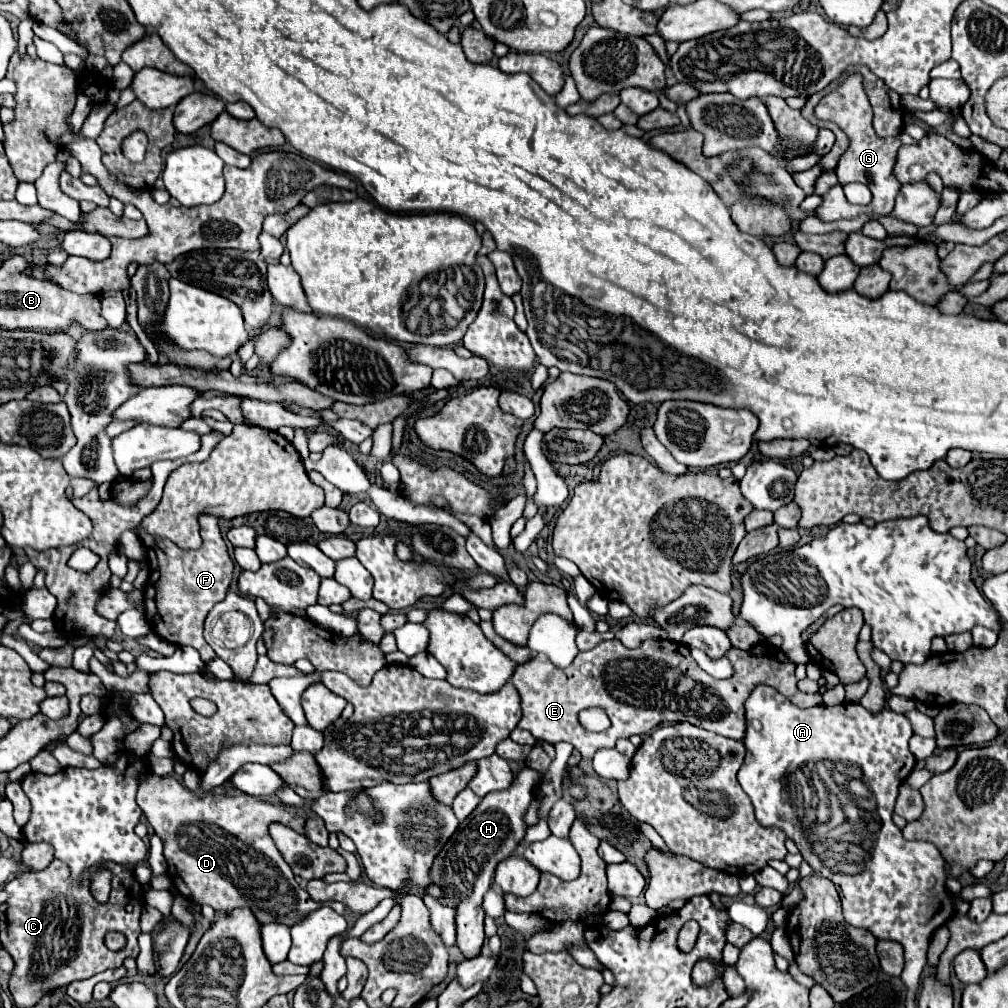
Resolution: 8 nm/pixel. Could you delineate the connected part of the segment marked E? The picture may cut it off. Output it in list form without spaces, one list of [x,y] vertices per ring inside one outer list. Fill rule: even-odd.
[[[618,639],[612,641],[600,641],[594,649],[590,651],[580,651],[576,659],[568,667],[556,667],[546,655],[534,655],[530,663],[518,665],[512,683],[520,691],[522,697],[522,719],[518,723],[520,729],[530,731],[538,741],[548,741],[548,743],[572,743],[584,759],[592,759],[594,753],[602,747],[614,747],[616,739],[620,737],[632,737],[632,735],[644,735],[658,727],[660,723],[680,723],[688,721],[696,727],[702,727],[706,731],[712,731],[722,737],[730,737],[736,741],[742,741],[746,735],[746,717],[744,717],[744,703],[750,697],[752,689],[756,685],[770,685],[776,691],[780,691],[784,697],[788,697],[794,705],[798,707],[812,707],[822,703],[820,693],[802,693],[798,691],[796,675],[794,669],[796,665],[776,647],[770,643],[762,641],[756,647],[742,651],[732,647],[725,655],[732,665],[734,665],[734,677],[730,679],[714,679],[708,673],[704,673],[696,661],[690,655],[690,649],[684,643],[676,641],[660,641],[660,639],[646,639],[640,643],[636,649],[624,647]],[[588,707],[600,707],[606,711],[610,719],[610,729],[606,729],[602,735],[592,735],[592,731],[584,729],[578,723],[578,713]]]

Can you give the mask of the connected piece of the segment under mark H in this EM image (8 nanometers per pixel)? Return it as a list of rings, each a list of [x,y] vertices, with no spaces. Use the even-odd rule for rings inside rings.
[[[524,767],[512,781],[510,789],[506,791],[494,791],[486,795],[480,805],[466,817],[466,821],[460,823],[454,837],[450,837],[450,843],[440,851],[438,859],[434,861],[434,871],[430,877],[438,887],[444,889],[444,893],[458,901],[456,909],[456,927],[458,927],[458,941],[456,945],[464,953],[466,959],[474,959],[480,955],[482,943],[484,943],[484,931],[474,929],[470,931],[470,907],[482,907],[482,897],[490,889],[490,881],[494,877],[496,865],[514,853],[518,843],[524,839],[526,825],[524,825],[524,811],[530,805],[532,789],[540,781],[540,775]]]

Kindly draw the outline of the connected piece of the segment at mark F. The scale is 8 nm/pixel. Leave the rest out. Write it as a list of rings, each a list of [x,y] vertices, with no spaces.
[[[202,513],[200,525],[206,525],[206,539],[202,547],[194,551],[180,549],[176,547],[174,541],[164,539],[164,537],[158,539],[158,535],[144,537],[144,547],[148,553],[150,567],[152,567],[150,581],[154,583],[152,587],[148,587],[150,591],[144,591],[144,599],[146,599],[144,613],[146,613],[146,619],[150,621],[152,631],[158,637],[180,647],[184,645],[194,647],[200,653],[202,661],[208,663],[216,657],[216,653],[204,641],[202,625],[210,607],[214,607],[214,603],[224,599],[232,581],[234,563],[228,555],[228,547],[220,533],[218,519],[214,515]]]

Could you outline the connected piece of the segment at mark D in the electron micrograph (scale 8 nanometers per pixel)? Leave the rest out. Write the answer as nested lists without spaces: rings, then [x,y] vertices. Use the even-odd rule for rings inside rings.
[[[144,773],[140,783],[138,783],[138,795],[136,801],[146,815],[148,823],[152,825],[154,833],[162,839],[164,843],[164,857],[168,867],[174,867],[174,883],[176,889],[186,897],[192,899],[198,905],[208,903],[214,907],[216,913],[230,913],[236,907],[250,907],[260,923],[270,923],[270,921],[280,921],[284,925],[294,925],[302,915],[308,915],[310,911],[322,907],[324,903],[316,903],[310,899],[306,889],[302,889],[294,881],[294,873],[290,865],[282,859],[280,851],[276,849],[268,827],[272,823],[282,823],[286,827],[294,827],[300,835],[306,835],[304,823],[306,815],[294,815],[288,811],[282,803],[276,801],[262,801],[250,795],[224,795],[208,791],[188,791],[178,779],[166,775],[148,775]]]

